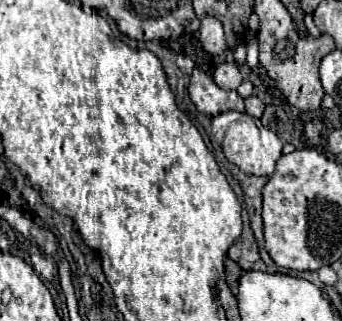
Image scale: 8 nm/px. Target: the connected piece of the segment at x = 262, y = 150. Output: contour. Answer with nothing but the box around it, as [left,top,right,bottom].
[213,112,283,176]

